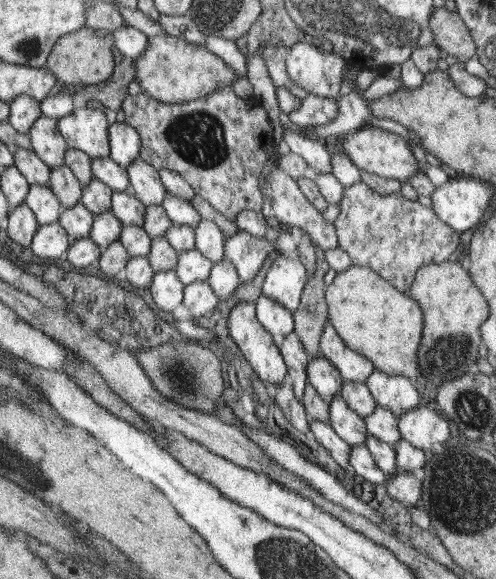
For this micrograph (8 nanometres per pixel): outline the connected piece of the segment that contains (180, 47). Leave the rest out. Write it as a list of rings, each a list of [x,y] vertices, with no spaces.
[[[158,34],[148,38],[147,50],[135,59],[138,80],[143,92],[161,102],[187,102],[216,92],[220,86],[231,86],[237,78],[221,57],[205,46],[195,46],[185,39],[169,34]]]

